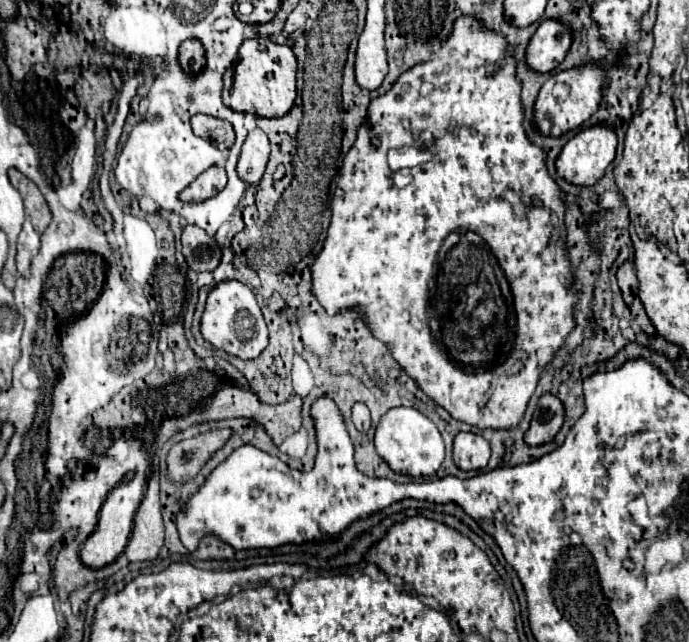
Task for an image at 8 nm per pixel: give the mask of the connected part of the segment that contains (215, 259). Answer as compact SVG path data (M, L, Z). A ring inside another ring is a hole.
M186 225L182 233L182 251L194 271L214 271L220 265L222 251L214 237L196 225Z

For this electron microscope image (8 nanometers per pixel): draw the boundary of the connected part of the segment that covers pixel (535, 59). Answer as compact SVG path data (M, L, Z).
M544 19L536 33L530 39L530 47L526 53L528 67L534 71L552 71L558 63L562 63L574 41L574 31L566 27L558 19Z

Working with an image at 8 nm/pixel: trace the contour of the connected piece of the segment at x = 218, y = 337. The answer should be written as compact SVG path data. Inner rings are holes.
M222 281L218 283L206 301L206 311L202 315L202 335L216 349L222 349L230 355L240 357L242 361L256 359L268 343L266 325L256 297L248 287L238 281Z

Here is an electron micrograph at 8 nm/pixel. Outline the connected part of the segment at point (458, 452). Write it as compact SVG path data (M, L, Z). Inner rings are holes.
M458 433L454 439L454 463L464 471L478 471L488 465L490 445L476 433Z

